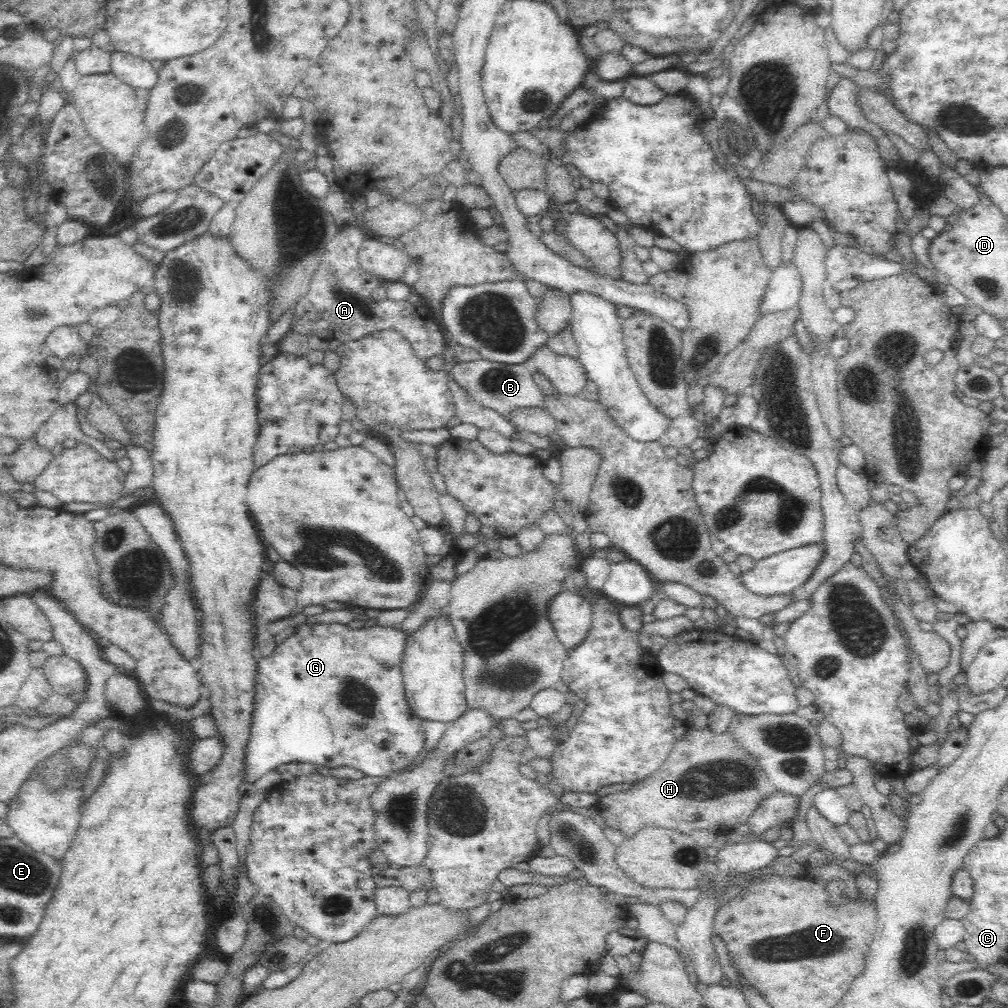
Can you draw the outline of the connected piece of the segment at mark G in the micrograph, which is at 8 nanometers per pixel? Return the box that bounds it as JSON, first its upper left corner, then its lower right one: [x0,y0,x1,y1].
[242,622,426,783]

